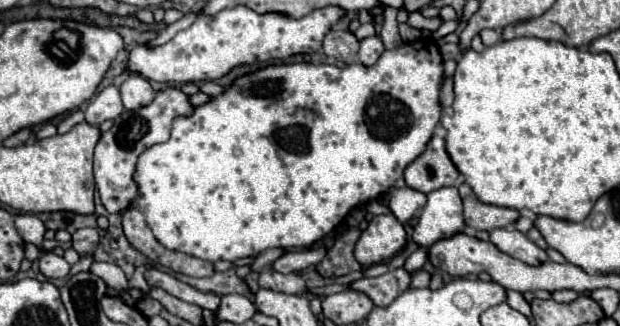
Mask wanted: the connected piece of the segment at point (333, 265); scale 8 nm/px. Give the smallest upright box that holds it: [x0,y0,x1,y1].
[316,229,362,277]

